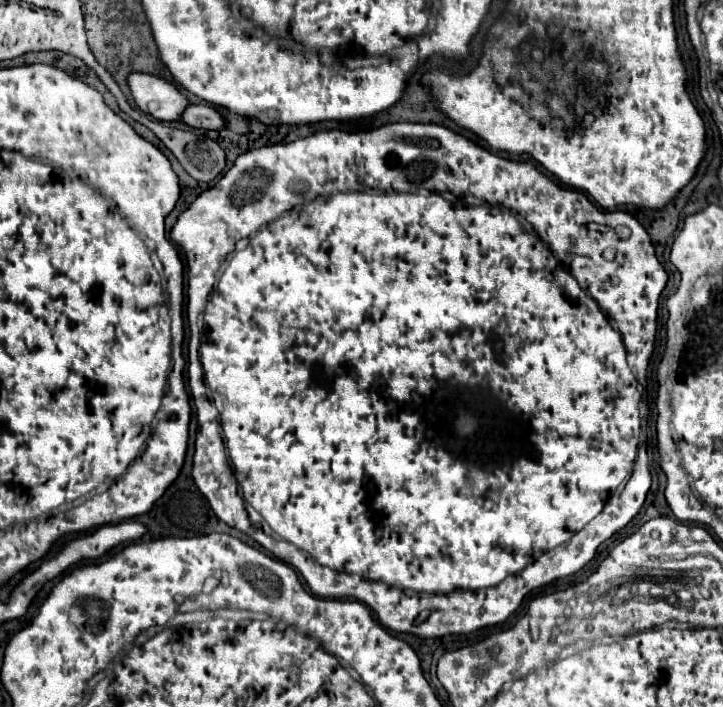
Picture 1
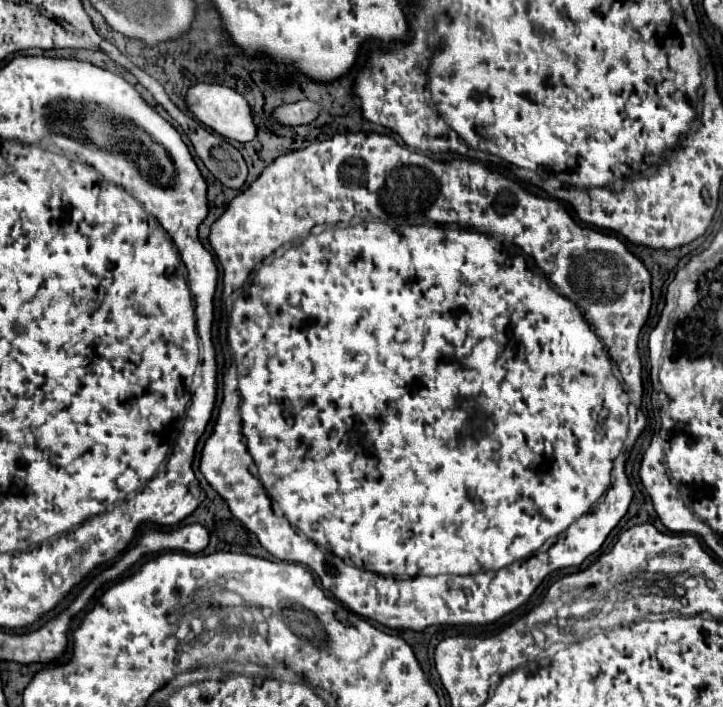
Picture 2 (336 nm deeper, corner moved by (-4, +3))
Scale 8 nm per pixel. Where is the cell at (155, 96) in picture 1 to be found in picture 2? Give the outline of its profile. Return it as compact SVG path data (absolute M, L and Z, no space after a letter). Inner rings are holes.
M197 83L191 85L185 93L185 101L189 111L195 115L195 119L199 119L203 125L211 127L213 131L217 131L219 135L233 139L233 141L241 141L247 143L255 137L255 123L251 117L251 109L247 105L247 101L233 89L225 87L225 85L209 85L209 83Z

